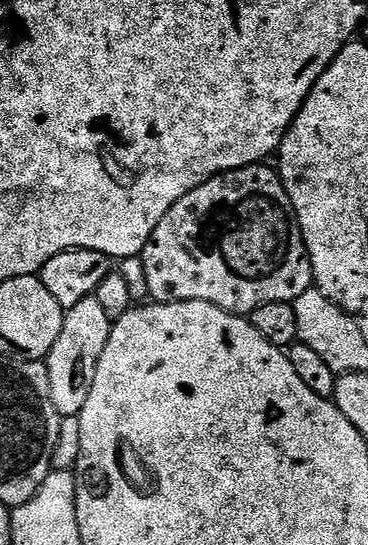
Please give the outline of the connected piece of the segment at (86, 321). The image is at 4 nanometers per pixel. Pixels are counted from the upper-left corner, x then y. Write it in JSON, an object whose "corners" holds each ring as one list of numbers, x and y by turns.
{"corners":[[96,294,83,298,83,302,66,311,63,330,47,357,51,402,55,402,55,410,59,410,62,418,78,416,83,410,91,386,95,386,95,370,99,370,99,358,103,358,103,346,107,346,112,329,113,320]]}

